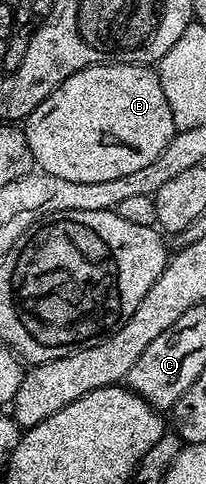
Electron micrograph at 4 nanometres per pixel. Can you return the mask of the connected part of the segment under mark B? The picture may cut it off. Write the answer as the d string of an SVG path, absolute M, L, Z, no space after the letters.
M120 63L89 65L85 69L75 71L67 79L63 79L59 87L55 87L55 91L51 91L51 95L47 95L47 99L43 99L43 103L39 103L39 107L35 107L35 111L31 111L31 115L25 118L23 128L27 143L31 147L34 166L42 173L55 175L55 179L71 179L71 183L107 183L107 179L119 179L119 175L131 175L131 171L140 171L143 167L147 167L147 163L155 163L155 159L159 159L163 147L171 143L175 134L171 107L168 106L167 96L163 93L163 87L160 86L158 70L148 65Z

